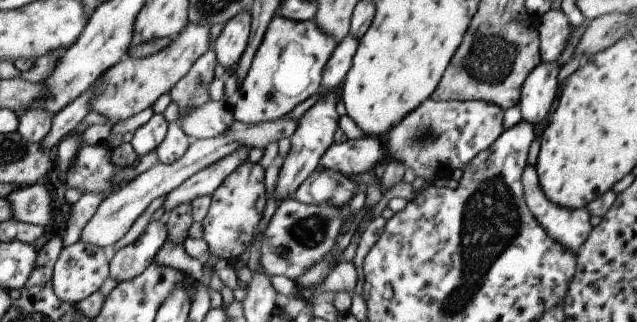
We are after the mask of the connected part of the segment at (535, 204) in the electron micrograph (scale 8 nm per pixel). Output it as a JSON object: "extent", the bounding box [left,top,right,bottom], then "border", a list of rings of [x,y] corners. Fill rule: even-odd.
{"extent":[520,166,592,256],"border":[[[524,166],[524,170],[520,174],[520,181],[522,182],[523,198],[526,207],[532,216],[534,216],[536,222],[542,226],[542,230],[554,242],[558,242],[560,248],[566,248],[566,250],[570,250],[576,256],[578,248],[584,244],[584,240],[586,240],[592,230],[589,223],[591,215],[586,212],[586,208],[584,206],[580,206],[580,208],[562,208],[562,206],[556,206],[550,200],[546,200],[544,194],[542,194],[542,190],[540,190],[540,184],[538,184],[534,166]]]}

